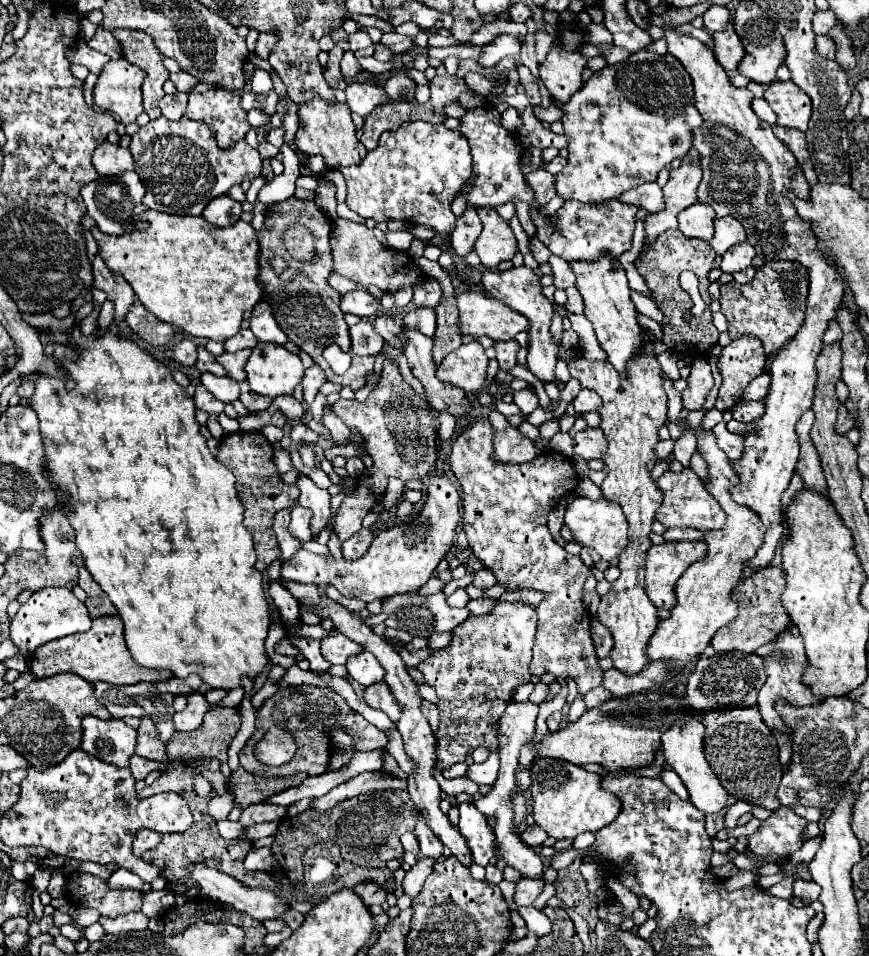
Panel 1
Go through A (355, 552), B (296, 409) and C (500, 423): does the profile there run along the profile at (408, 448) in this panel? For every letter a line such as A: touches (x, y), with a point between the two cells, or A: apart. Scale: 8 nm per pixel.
A: touches (352, 535)
B: apart
C: apart

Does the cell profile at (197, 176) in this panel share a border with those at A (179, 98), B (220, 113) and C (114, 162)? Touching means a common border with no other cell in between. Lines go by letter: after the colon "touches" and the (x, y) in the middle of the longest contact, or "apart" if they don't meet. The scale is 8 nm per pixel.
A: touches (171, 119)
B: touches (212, 132)
C: touches (132, 157)

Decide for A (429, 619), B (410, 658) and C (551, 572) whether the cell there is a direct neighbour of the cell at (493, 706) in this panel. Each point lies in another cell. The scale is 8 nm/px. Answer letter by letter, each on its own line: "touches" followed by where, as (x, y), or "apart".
A: touches (462, 623)
B: touches (423, 661)
C: touches (533, 640)

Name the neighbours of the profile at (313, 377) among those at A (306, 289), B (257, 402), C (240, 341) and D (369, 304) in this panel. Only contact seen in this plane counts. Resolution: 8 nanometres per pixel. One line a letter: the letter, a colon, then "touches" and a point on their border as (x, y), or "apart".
A: touches (322, 370)
B: apart
C: apart
D: apart

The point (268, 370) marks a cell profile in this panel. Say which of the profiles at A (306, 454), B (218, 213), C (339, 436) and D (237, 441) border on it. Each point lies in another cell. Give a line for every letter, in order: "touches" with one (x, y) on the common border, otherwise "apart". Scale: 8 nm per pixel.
A: apart
B: apart
C: apart
D: apart

